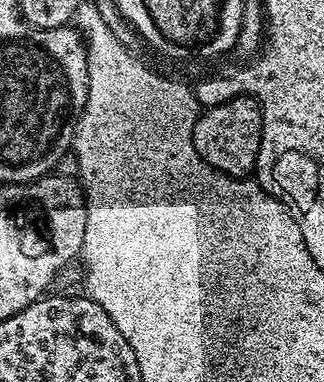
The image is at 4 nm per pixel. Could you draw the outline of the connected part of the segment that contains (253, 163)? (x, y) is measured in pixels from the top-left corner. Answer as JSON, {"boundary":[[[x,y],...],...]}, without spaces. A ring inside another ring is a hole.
{"boundary":[[[236,96],[214,108],[204,109],[191,129],[199,158],[216,172],[238,178],[248,177],[256,169],[262,130],[261,107],[252,96]]]}

